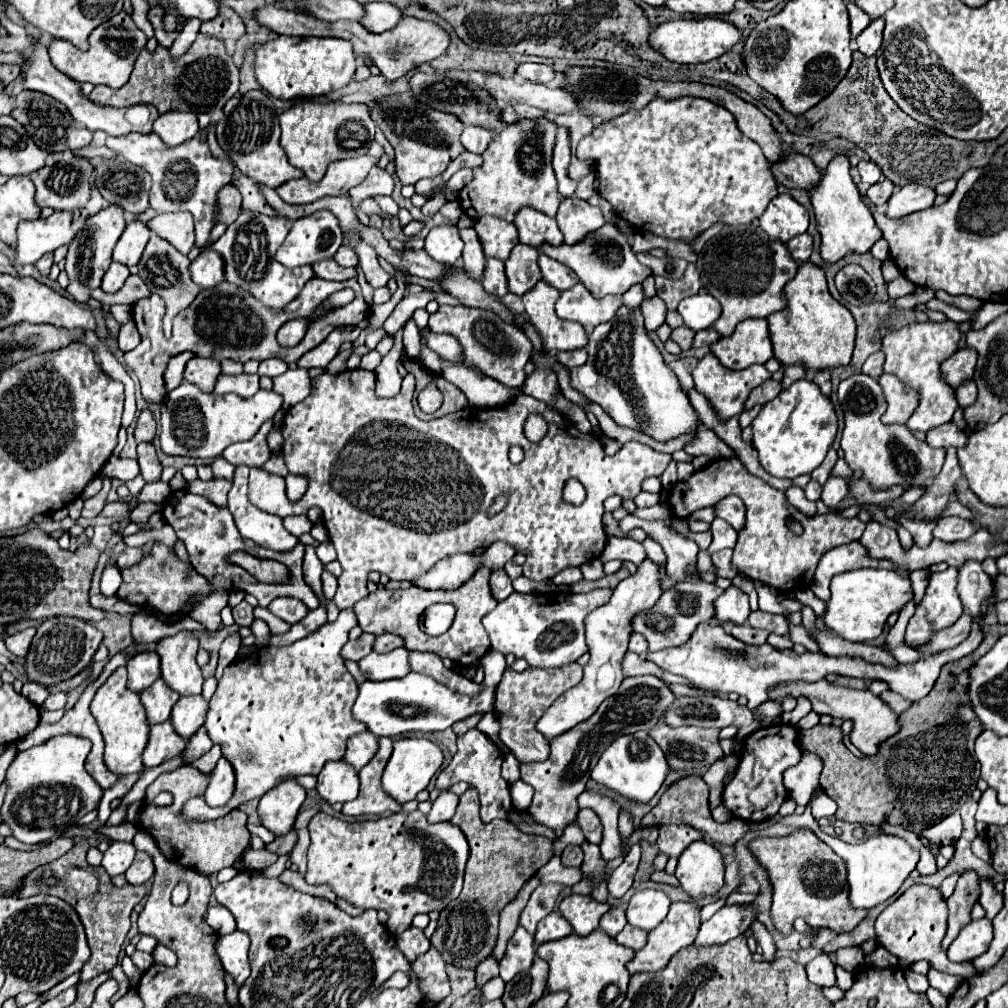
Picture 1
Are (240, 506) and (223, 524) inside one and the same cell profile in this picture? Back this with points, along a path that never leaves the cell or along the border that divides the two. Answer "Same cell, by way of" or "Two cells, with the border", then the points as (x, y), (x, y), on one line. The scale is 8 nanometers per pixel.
Two cells, with the border (228, 507), (241, 536), (247, 540), (252, 540), (252, 543), (280, 553), (290, 552), (299, 543)

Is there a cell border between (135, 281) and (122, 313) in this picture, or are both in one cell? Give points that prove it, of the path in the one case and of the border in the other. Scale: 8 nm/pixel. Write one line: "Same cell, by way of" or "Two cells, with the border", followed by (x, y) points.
Two cells, with the border (107, 311), (108, 309), (110, 309), (111, 306), (114, 306), (115, 304), (132, 305)

